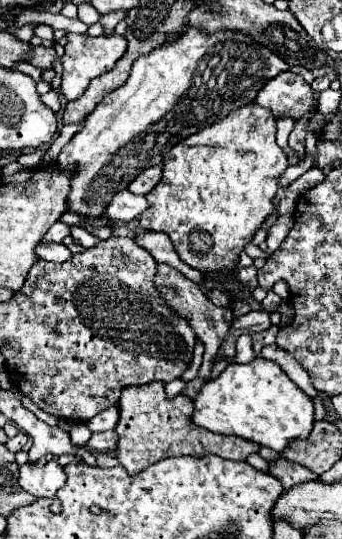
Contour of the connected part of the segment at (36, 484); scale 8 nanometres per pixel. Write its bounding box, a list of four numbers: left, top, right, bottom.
[20,459,66,499]

